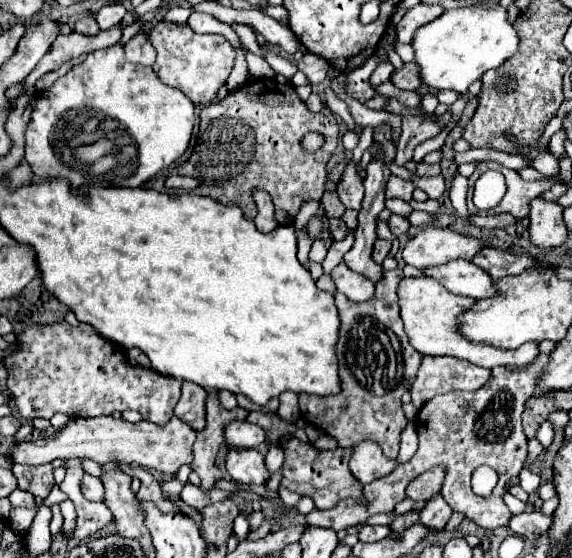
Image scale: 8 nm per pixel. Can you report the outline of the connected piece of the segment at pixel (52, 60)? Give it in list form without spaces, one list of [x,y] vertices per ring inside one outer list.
[[[119,23],[113,29],[103,31],[103,39],[101,37],[87,37],[87,35],[75,33],[75,31],[71,35],[59,35],[53,41],[51,49],[47,51],[47,55],[39,61],[39,65],[33,69],[33,73],[29,73],[29,77],[25,79],[25,88],[21,95],[34,94],[36,92],[35,81],[49,71],[59,69],[63,63],[67,63],[83,53],[91,53],[95,49],[101,49],[101,47],[105,49],[109,45],[115,45],[121,39],[121,33],[123,33],[123,25]]]

